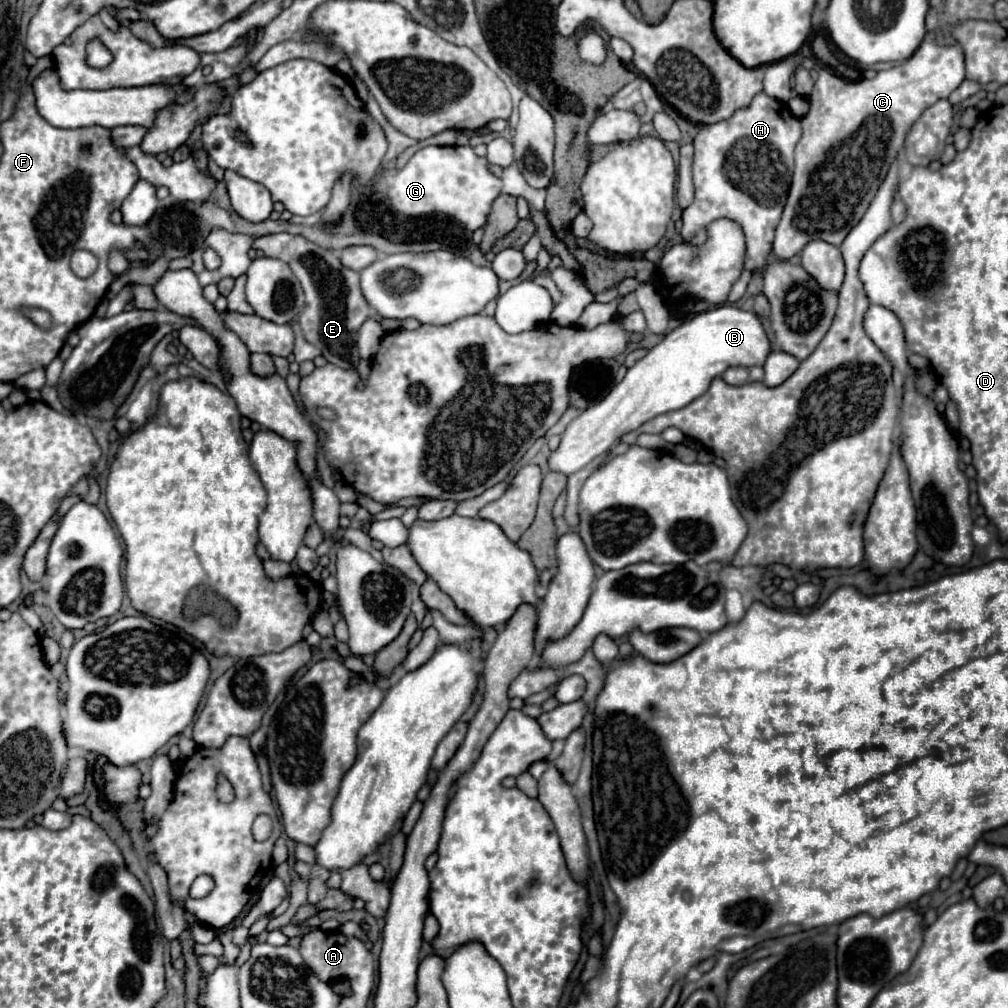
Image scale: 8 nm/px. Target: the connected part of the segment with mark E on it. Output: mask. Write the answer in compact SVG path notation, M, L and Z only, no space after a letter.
M291 233L259 237L253 241L253 249L261 249L267 257L285 261L301 281L305 291L305 307L299 315L299 325L305 339L309 343L315 343L329 363L341 369L347 369L349 365L357 367L357 361L361 361L357 347L357 333L363 321L369 315L373 315L369 303L363 299L359 289L359 273L343 267L335 251L327 251Z

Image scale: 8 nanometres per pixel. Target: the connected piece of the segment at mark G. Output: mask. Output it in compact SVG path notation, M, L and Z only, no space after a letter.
M469 145L425 147L417 151L401 171L385 171L383 179L395 211L409 217L445 213L459 219L469 231L485 225L491 203L501 193L501 179L489 171L489 161L477 157Z

